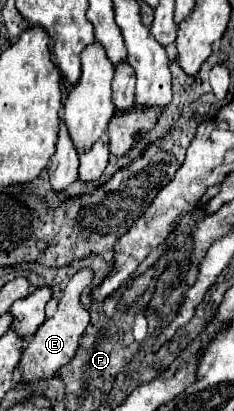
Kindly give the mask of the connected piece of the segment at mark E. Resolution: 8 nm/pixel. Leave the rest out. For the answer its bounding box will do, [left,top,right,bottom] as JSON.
[21,268,95,382]

